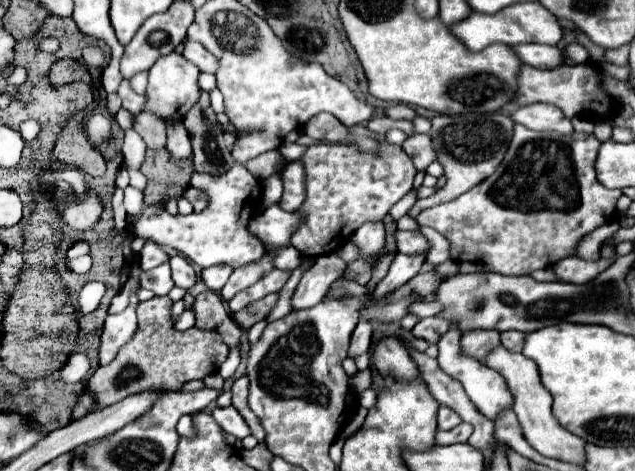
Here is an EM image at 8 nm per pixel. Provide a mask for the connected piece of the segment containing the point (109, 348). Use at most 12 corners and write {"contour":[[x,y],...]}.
{"contour":[[137,290],[121,314],[105,318],[99,358],[107,364],[137,328]]}

